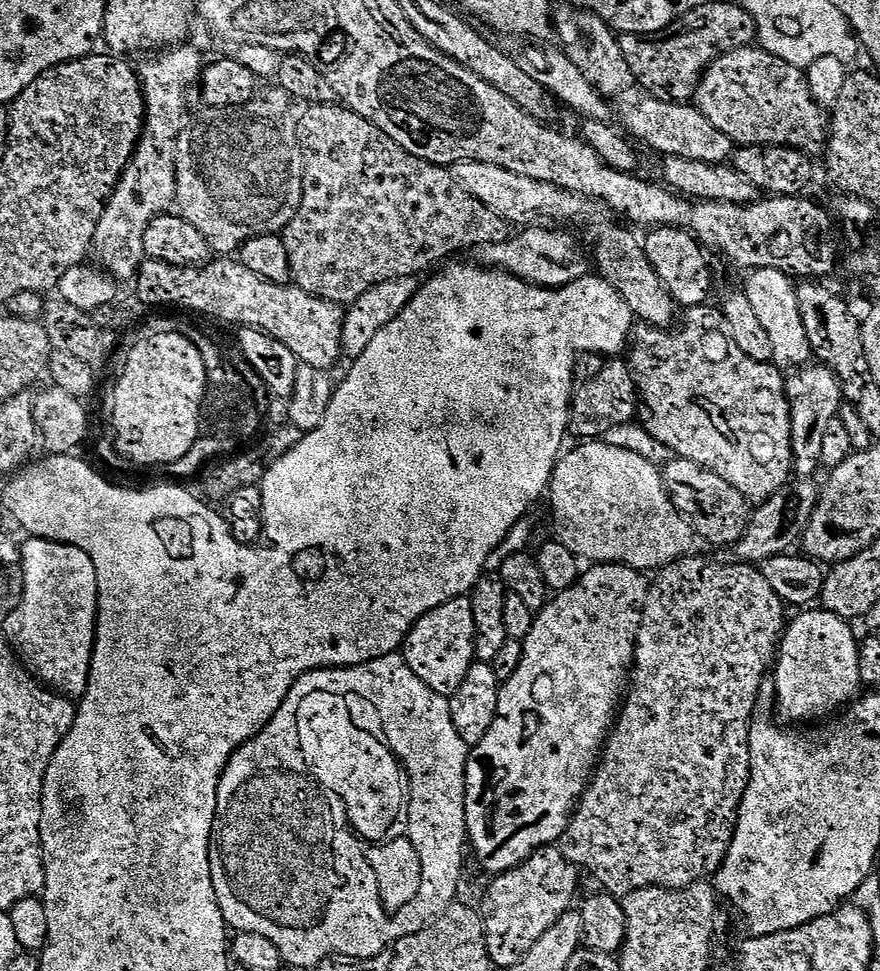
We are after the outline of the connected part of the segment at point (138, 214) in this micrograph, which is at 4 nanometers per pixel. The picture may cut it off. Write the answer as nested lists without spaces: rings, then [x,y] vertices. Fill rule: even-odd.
[[[177,46],[171,50],[160,50],[149,55],[144,65],[139,65],[140,86],[144,90],[144,132],[140,135],[140,143],[127,170],[120,175],[116,188],[112,191],[108,205],[104,208],[102,218],[98,222],[98,230],[94,230],[94,242],[91,255],[96,256],[95,263],[116,282],[135,281],[137,272],[146,257],[144,254],[144,235],[146,226],[154,222],[156,216],[163,216],[173,207],[176,198],[176,140],[186,127],[184,119],[188,116],[188,91],[194,88],[202,75],[200,56],[189,46]]]

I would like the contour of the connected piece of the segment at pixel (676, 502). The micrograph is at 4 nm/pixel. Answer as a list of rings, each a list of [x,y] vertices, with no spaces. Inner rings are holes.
[[[679,458],[664,466],[662,475],[672,505],[688,519],[699,539],[701,536],[712,544],[729,544],[729,546],[741,540],[747,530],[750,504],[742,493],[734,490],[730,482],[726,482],[726,478],[718,478],[718,474],[698,466],[698,462]]]

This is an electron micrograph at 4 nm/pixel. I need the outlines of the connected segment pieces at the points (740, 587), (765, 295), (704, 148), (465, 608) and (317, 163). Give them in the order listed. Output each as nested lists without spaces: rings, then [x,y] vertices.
[[[689,554],[681,556],[680,559],[675,560],[673,564],[665,564],[663,568],[655,573],[656,581],[653,579],[651,583],[649,583],[648,596],[644,600],[640,614],[640,629],[636,635],[636,658],[630,669],[630,683],[627,685],[626,695],[622,700],[622,707],[615,717],[614,727],[611,729],[610,735],[602,749],[598,767],[593,771],[592,778],[588,781],[588,787],[584,789],[584,794],[580,797],[580,803],[576,811],[572,814],[572,820],[569,822],[568,828],[560,835],[558,841],[560,851],[563,852],[564,857],[566,857],[571,864],[576,865],[577,869],[583,871],[585,868],[585,870],[600,883],[599,887],[603,889],[603,891],[617,898],[629,896],[634,890],[642,890],[643,888],[685,888],[691,884],[698,884],[715,877],[716,871],[722,866],[722,862],[730,850],[730,842],[734,838],[736,819],[740,813],[740,803],[742,802],[744,791],[746,790],[748,779],[750,778],[750,750],[748,749],[748,739],[750,738],[752,714],[756,710],[756,695],[760,693],[762,682],[769,675],[770,665],[775,661],[778,655],[778,645],[784,635],[786,627],[786,616],[784,620],[786,605],[783,600],[778,598],[778,594],[774,594],[774,590],[770,590],[770,582],[766,582],[766,578],[760,573],[759,567],[753,566],[751,563],[743,562],[723,564],[720,560],[707,560],[704,556],[696,555],[697,554]]]
[[[757,268],[749,271],[747,276],[748,285],[743,285],[742,290],[750,298],[766,334],[770,334],[771,349],[774,350],[771,363],[781,370],[807,365],[813,359],[812,347],[806,338],[806,326],[802,326],[802,314],[798,310],[793,277],[773,268]]]
[[[645,95],[643,99],[624,116],[623,127],[633,141],[660,152],[661,157],[694,158],[694,162],[707,164],[723,164],[731,157],[734,151],[732,140],[726,138],[726,134],[722,134],[722,130],[712,125],[710,118],[706,118],[691,103],[660,100],[650,95]]]
[[[459,596],[418,618],[404,638],[402,655],[410,670],[414,670],[414,674],[418,674],[418,678],[422,678],[430,690],[451,698],[458,686],[462,686],[462,678],[466,678],[470,666],[477,663],[476,627],[471,599]]]
[[[339,102],[308,104],[305,109],[304,113],[302,111],[299,113],[296,122],[296,142],[304,159],[304,193],[298,214],[294,214],[294,218],[284,227],[282,233],[286,253],[289,255],[291,279],[294,281],[295,287],[301,288],[311,296],[347,306],[358,298],[362,298],[362,294],[366,294],[366,290],[370,290],[376,284],[407,276],[419,277],[420,272],[427,273],[429,270],[435,269],[441,262],[455,257],[452,256],[455,252],[464,252],[467,248],[468,251],[475,250],[479,244],[493,244],[508,240],[510,225],[502,218],[498,218],[498,214],[494,214],[494,210],[490,210],[490,206],[482,206],[482,202],[478,202],[478,198],[474,198],[474,194],[466,194],[466,190],[462,190],[462,186],[458,186],[458,182],[454,182],[452,173],[447,167],[431,164],[422,158],[414,158],[409,152],[402,150],[402,146],[398,146],[398,142],[394,142],[394,138],[382,134],[382,130],[378,130],[378,126],[366,122],[366,118],[354,114]]]

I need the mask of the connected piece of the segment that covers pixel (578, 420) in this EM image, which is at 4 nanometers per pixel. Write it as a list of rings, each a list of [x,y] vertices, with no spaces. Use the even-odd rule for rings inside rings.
[[[608,358],[601,364],[604,365],[572,394],[568,426],[571,435],[580,436],[576,438],[584,442],[603,438],[612,425],[630,423],[637,419],[638,389],[629,361],[624,358]]]

